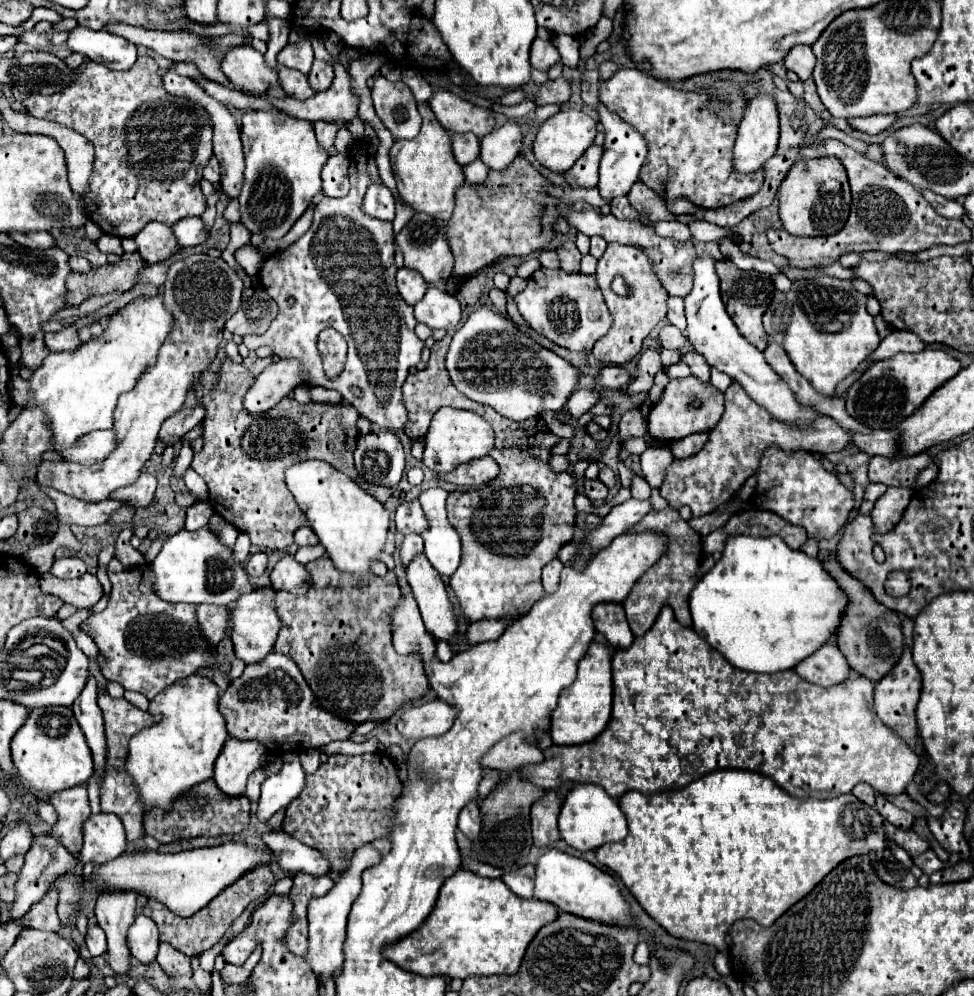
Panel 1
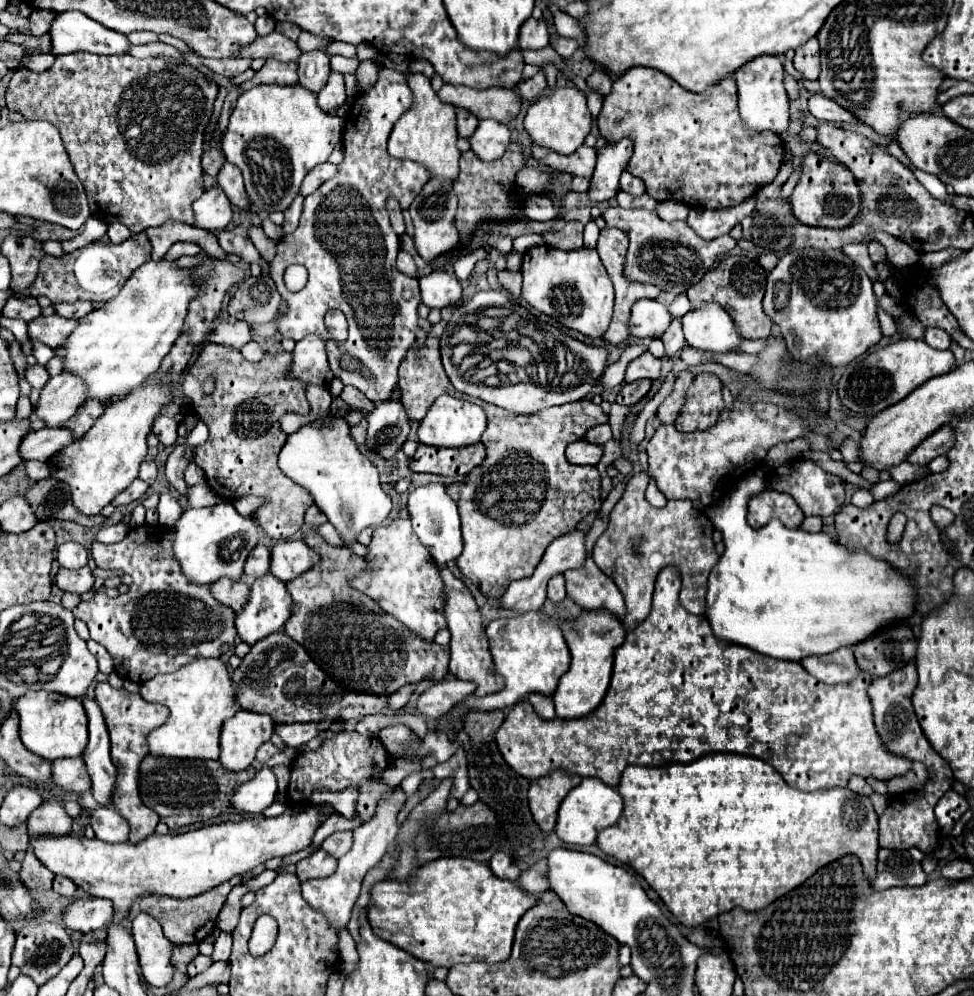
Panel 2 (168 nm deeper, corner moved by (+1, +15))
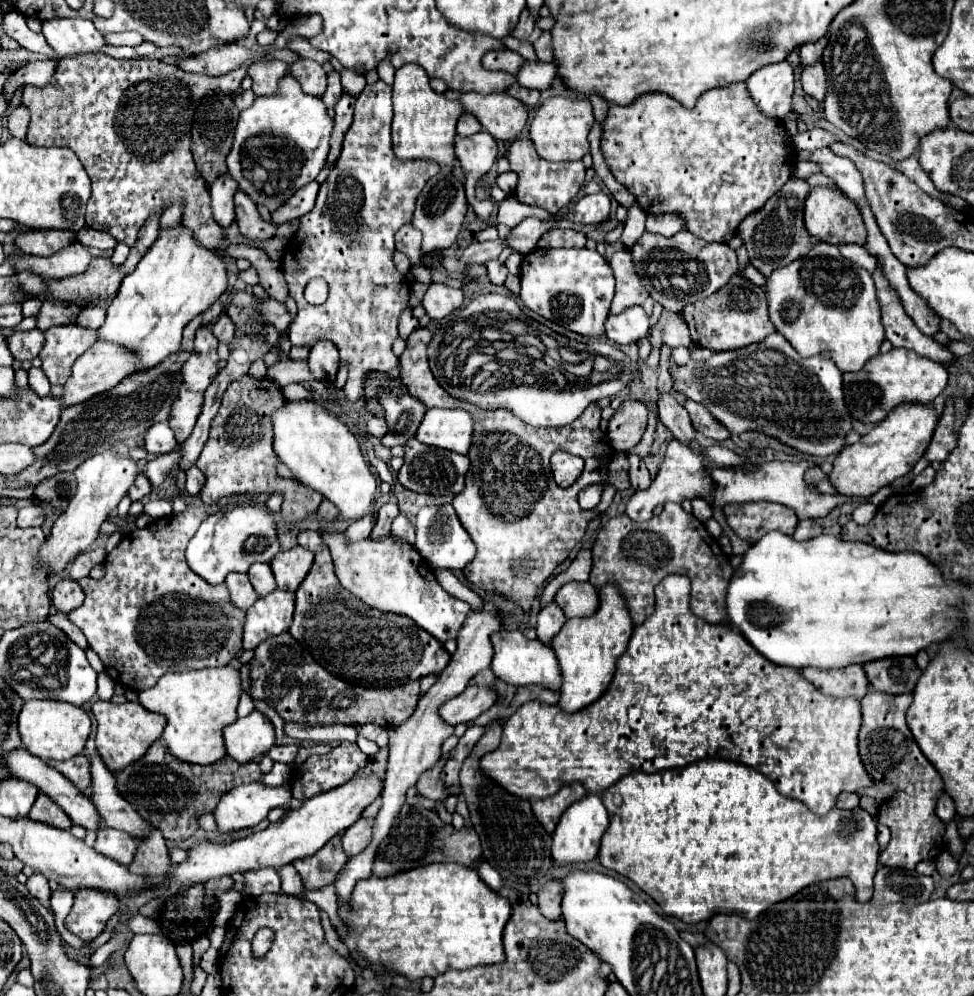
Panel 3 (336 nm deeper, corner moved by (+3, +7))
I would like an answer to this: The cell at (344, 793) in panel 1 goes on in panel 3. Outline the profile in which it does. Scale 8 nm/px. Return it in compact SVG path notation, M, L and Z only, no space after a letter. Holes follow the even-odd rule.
M341 741L325 755L311 755L305 763L295 767L291 779L291 793L309 799L317 793L341 787L353 779L357 769L365 767L369 757L357 743Z

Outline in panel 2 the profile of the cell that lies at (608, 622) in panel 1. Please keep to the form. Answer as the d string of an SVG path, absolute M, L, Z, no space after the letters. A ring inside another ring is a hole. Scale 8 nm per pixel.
M595 519L591 531L587 533L587 561L583 567L567 571L565 583L567 583L567 595L581 607L589 611L607 609L615 613L617 617L625 617L625 601L617 585L601 573L601 569L595 565L591 551L597 541L597 537L605 531L607 519Z

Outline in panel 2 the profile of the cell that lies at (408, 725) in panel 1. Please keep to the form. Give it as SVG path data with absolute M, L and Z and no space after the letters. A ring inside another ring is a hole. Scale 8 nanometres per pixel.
M451 679L451 681L439 681L433 687L429 687L425 693L419 695L417 699L417 713L439 719L445 713L449 713L463 697L473 695L477 689L475 683L461 681L461 679Z

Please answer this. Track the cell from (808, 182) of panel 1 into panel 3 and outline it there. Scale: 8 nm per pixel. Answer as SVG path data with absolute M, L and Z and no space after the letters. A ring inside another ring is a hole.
M811 187L809 195L805 199L803 215L805 215L805 227L807 227L809 235L819 239L819 241L825 241L829 245L843 245L843 243L865 245L867 229L865 229L861 211L839 189L833 189L833 187Z

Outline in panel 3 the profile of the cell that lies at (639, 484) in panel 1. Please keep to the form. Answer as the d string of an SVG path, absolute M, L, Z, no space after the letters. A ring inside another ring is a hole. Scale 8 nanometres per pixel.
M667 503L663 507L661 515L655 515L653 519L649 519L645 523L637 523L623 513L623 515L609 519L609 523L599 531L597 541L593 545L593 569L591 569L589 583L595 587L615 585L617 589L621 589L621 593L627 601L633 625L641 625L655 611L653 589L669 573L687 575L691 579L691 611L693 611L693 615L697 615L699 619L703 619L707 623L723 621L725 613L721 613L721 605L725 603L725 585L729 583L729 577L733 575L733 567L731 567L727 555L721 551L717 539L709 535L705 523L695 519L691 513L685 513L681 505Z

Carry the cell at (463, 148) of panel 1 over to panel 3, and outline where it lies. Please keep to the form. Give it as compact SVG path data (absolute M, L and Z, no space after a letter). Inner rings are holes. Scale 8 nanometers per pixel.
M463 113L463 115L459 117L459 123L457 123L457 135L469 137L469 135L473 135L473 133L477 133L477 131L481 131L481 123L479 123L473 115Z

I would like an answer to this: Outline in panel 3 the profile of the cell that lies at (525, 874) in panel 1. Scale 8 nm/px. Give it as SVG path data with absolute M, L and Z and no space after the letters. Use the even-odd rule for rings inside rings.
M547 881L537 893L537 905L545 917L559 919L561 917L561 883Z

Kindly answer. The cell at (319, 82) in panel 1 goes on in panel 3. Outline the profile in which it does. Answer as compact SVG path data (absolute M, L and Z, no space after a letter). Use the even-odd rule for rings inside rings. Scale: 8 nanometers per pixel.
M299 59L289 67L289 73L301 83L303 91L309 95L321 97L327 89L327 73L317 61L311 59Z

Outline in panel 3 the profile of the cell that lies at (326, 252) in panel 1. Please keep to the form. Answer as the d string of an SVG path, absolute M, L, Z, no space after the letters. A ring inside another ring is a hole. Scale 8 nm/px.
M385 81L367 85L355 103L355 115L349 131L343 139L343 149L335 167L325 183L321 183L315 207L305 213L299 221L299 231L287 245L283 255L283 275L289 285L289 295L297 301L299 313L289 329L291 345L310 345L315 339L329 339L337 345L341 355L341 365L349 367L349 377L343 393L349 401L359 401L365 397L363 377L369 371L389 373L399 365L399 357L393 353L393 341L399 337L399 317L409 309L409 283L393 265L395 241L393 235L399 227L411 221L415 201L423 191L425 183L439 173L437 165L427 161L397 161L391 151L391 87ZM321 277L329 285L329 297L323 305L309 305L303 297L305 285Z

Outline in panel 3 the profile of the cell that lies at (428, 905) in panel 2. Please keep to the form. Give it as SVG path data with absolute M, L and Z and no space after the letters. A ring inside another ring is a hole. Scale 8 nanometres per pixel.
M433 863L399 873L397 877L363 879L353 891L353 905L349 905L349 909L339 907L339 915L347 925L347 935L343 941L351 955L357 957L357 963L361 967L363 961L367 965L383 965L385 969L401 973L409 979L437 977L447 969L469 969L477 965L503 963L503 929L511 913L513 907L509 899L489 889L481 881L477 869L457 863Z

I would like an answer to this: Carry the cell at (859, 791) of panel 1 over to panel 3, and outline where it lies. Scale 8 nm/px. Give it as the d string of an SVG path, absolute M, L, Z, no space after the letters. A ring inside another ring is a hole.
M841 793L837 797L837 807L839 809L855 809L855 807L859 807L859 795L857 793Z

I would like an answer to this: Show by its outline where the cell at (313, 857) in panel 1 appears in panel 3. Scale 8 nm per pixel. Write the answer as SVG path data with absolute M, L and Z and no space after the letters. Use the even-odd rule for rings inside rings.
M359 819L355 825L351 825L343 833L341 845L343 845L343 851L347 853L347 857L353 857L353 855L361 853L361 849L365 849L365 845L369 843L369 837L371 837L371 825L373 825L371 819L369 821Z

